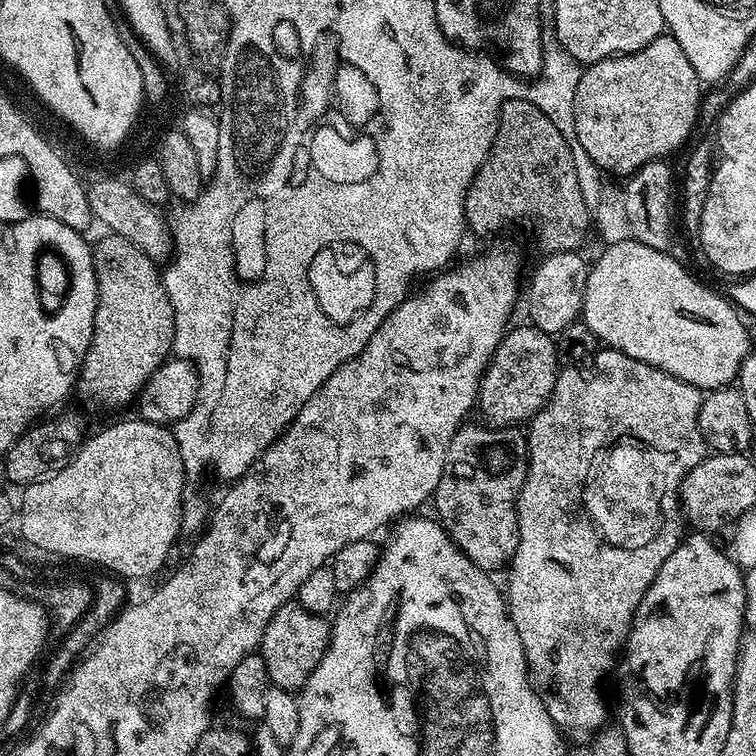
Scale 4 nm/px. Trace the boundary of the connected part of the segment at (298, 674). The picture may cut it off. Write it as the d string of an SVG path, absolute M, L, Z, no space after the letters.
M297 601L284 603L267 624L259 646L271 685L291 692L297 691L321 660L330 640L331 625L325 617L308 612Z

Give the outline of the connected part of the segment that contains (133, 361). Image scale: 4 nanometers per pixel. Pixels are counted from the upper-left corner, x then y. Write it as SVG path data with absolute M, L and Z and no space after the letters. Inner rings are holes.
M113 234L94 248L96 277L98 278L98 306L94 314L94 334L90 350L80 367L78 392L88 400L101 404L104 408L120 408L139 397L148 379L173 355L174 310L164 289L161 269L130 242Z

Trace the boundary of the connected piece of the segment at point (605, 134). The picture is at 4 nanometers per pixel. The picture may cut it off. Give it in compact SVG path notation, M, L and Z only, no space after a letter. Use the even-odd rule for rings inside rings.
M662 34L642 50L599 60L581 71L578 90L574 90L574 134L601 173L627 178L651 160L671 157L671 152L687 142L692 127L695 129L698 124L701 99L702 82L696 77L694 66L690 66L690 58L686 58L672 35Z

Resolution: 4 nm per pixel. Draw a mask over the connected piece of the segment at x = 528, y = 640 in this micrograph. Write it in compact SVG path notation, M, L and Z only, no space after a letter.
M600 350L591 363L585 362L579 366L564 366L559 369L552 396L527 425L528 476L524 480L520 497L516 499L520 537L518 550L506 572L508 575L506 603L508 615L512 617L518 630L518 638L522 638L522 646L528 659L528 675L533 679L536 695L540 697L556 727L573 745L574 743L587 745L605 727L604 706L598 686L604 675L611 670L612 663L615 660L617 663L618 653L628 639L632 619L636 617L636 611L646 590L650 590L654 578L662 570L662 562L666 562L666 558L674 554L682 539L680 484L684 481L684 475L702 463L706 455L706 445L700 433L701 399L701 389L666 374L661 368L655 368L615 350Z

